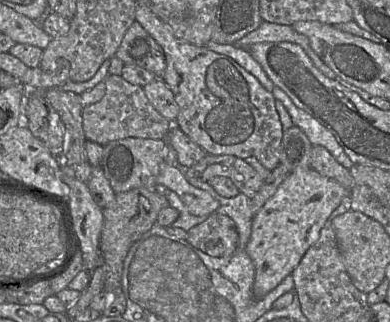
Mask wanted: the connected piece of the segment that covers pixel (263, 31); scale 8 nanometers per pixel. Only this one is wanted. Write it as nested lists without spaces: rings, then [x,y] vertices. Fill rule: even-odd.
[[[263,21],[254,31],[237,41],[234,45],[242,49],[248,48],[257,43],[267,42],[291,42],[302,47],[314,66],[327,78],[339,82],[339,77],[330,69],[312,50],[308,38],[296,32],[290,25],[281,25]]]

